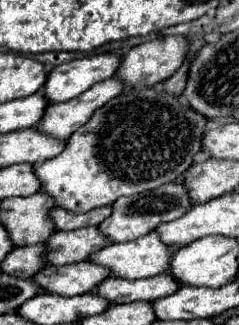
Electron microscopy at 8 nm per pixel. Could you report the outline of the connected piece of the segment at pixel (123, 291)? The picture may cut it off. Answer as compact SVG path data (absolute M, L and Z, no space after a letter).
M158 274L154 278L140 278L140 280L124 280L124 278L110 276L94 292L108 298L110 304L126 304L136 300L154 302L156 298L168 296L178 288L180 284L172 282L168 274Z

